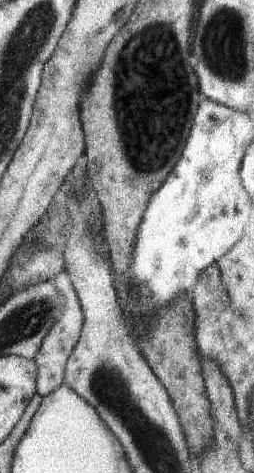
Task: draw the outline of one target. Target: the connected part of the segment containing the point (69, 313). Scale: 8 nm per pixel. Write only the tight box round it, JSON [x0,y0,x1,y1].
[33,270,84,397]

